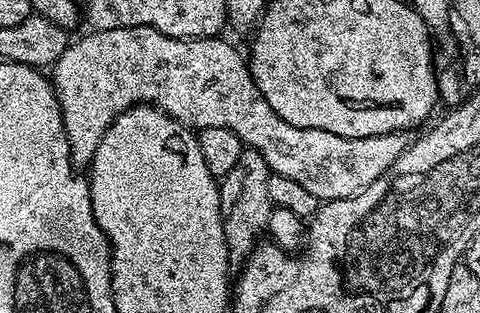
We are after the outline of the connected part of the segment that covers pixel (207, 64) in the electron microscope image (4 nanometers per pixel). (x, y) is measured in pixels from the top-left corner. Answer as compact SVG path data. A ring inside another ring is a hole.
M137 26L136 28L114 28L113 30L91 30L88 36L83 36L79 41L72 41L61 58L51 68L51 81L58 96L58 102L62 107L62 120L65 126L66 136L70 142L71 160L77 168L90 165L91 159L95 157L97 146L101 142L101 138L105 134L105 130L109 130L116 118L122 112L128 112L130 108L136 106L150 106L159 108L167 116L173 117L174 120L180 120L182 124L186 124L192 130L206 130L209 126L225 126L229 130L233 130L243 140L244 145L248 149L256 148L258 155L271 168L272 173L277 176L284 176L293 182L297 182L297 186L305 186L305 190L309 190L309 194L313 194L321 202L328 200L344 200L353 194L357 194L361 190L365 190L365 186L373 186L373 182L377 182L377 178L381 178L381 174L385 174L389 170L389 166L393 166L393 162L397 162L397 158L401 158L401 154L405 154L405 150L409 150L414 146L417 139L414 131L390 132L389 134L377 134L369 138L345 138L337 134L329 134L329 130L313 130L312 128L298 128L297 126L289 126L289 122L285 122L285 118L281 118L274 110L273 106L269 106L269 102L265 102L265 98L261 94L261 90L257 90L255 79L251 77L251 70L248 61L224 38L184 38L178 40L169 34L163 34L161 30L150 28L149 26Z

